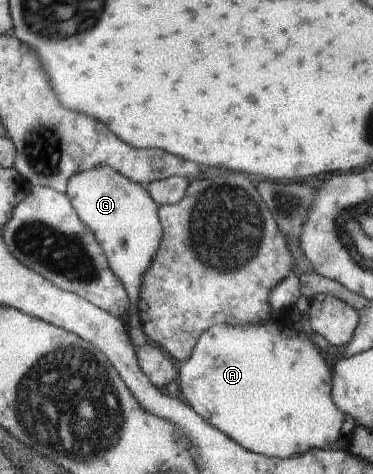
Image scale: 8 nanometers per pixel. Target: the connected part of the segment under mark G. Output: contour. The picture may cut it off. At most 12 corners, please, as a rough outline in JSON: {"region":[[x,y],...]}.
{"region":[[111,167],[66,195],[138,304],[163,236],[145,186]]}

